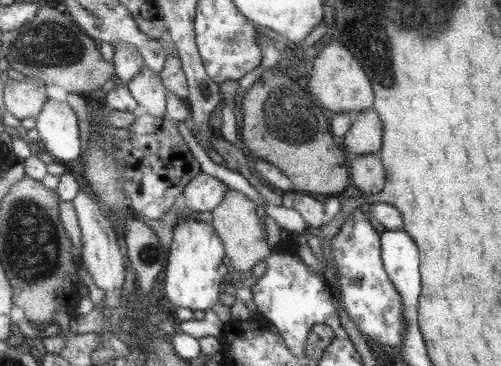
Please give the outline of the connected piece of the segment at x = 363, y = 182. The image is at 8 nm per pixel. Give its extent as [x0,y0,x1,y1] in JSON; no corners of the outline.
[351,153,386,198]

